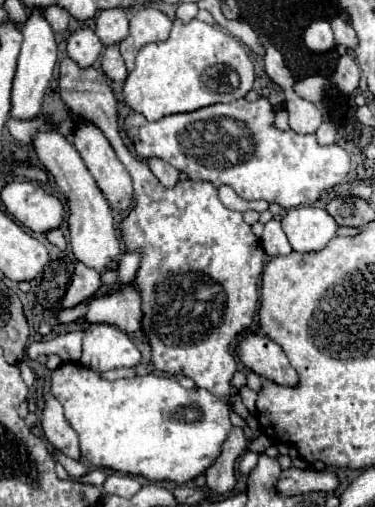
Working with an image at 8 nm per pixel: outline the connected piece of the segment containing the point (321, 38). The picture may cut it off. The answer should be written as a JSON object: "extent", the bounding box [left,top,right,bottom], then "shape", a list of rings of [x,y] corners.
{"extent":[305,19,335,53],"shape":[[[323,19],[311,21],[309,27],[307,27],[307,31],[305,31],[305,45],[307,45],[311,51],[315,51],[315,53],[329,51],[329,49],[335,45],[329,23],[323,21]]]}

